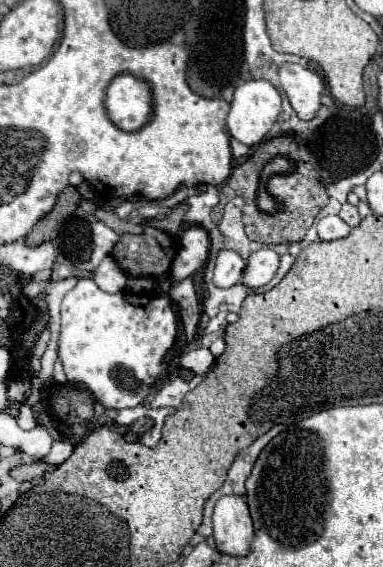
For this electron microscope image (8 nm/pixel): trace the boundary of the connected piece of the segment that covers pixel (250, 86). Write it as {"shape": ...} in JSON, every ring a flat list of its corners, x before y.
{"shape":[[249,80,235,88,231,112,227,118,227,128,229,128,231,136,237,138,239,142,243,142,247,146,255,146,267,136,267,132,275,124,279,112,281,112,281,94,277,92,277,88,267,80]]}

